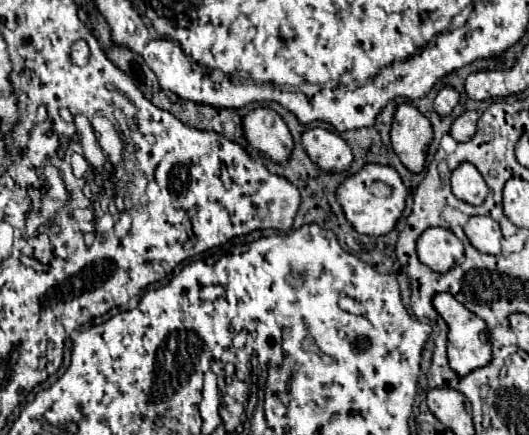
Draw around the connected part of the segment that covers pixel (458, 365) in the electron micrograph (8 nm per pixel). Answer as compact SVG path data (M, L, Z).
M436 293L432 299L432 305L440 313L440 317L448 323L448 361L450 361L450 367L458 375L468 375L470 371L490 363L492 349L490 349L490 341L486 335L486 323L478 315L468 311L450 293Z

